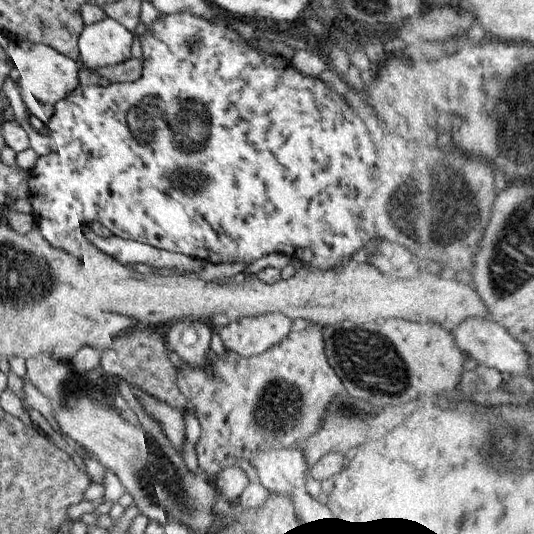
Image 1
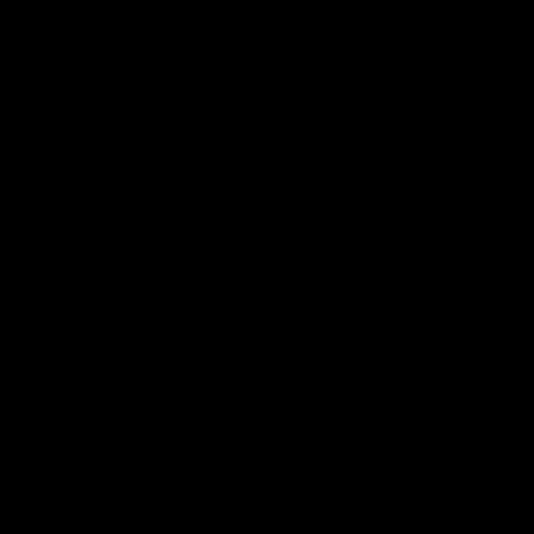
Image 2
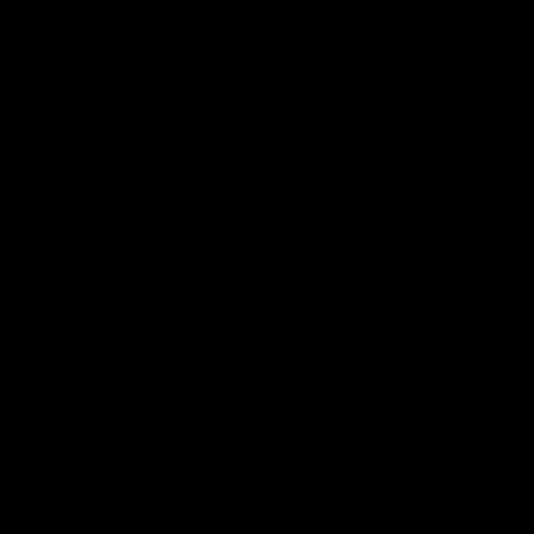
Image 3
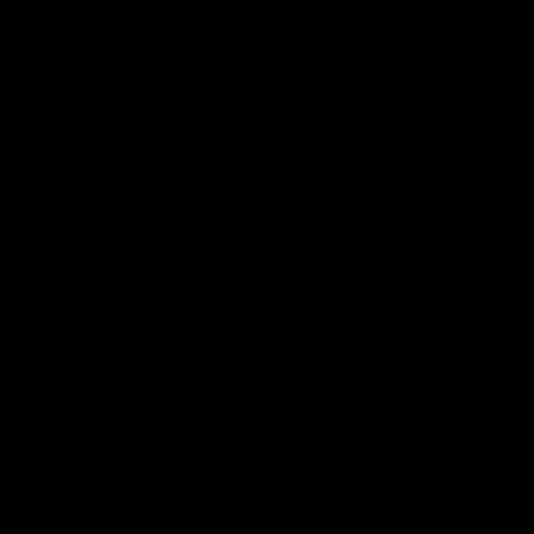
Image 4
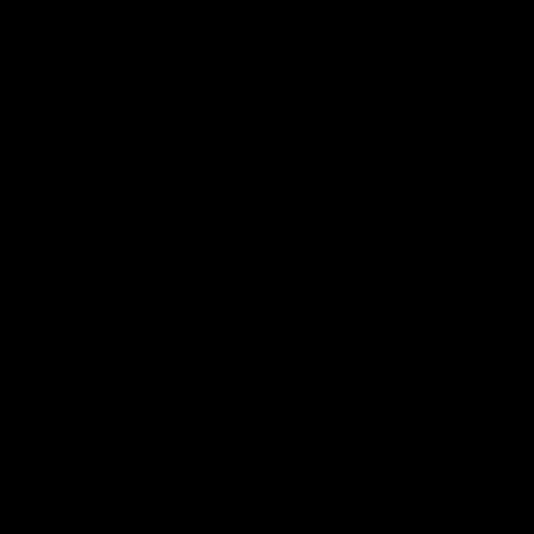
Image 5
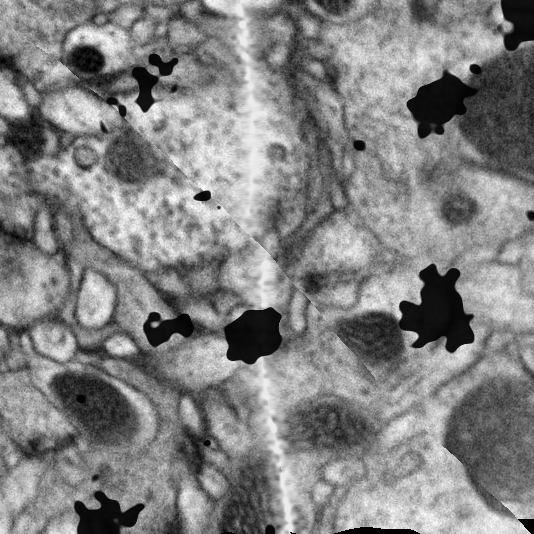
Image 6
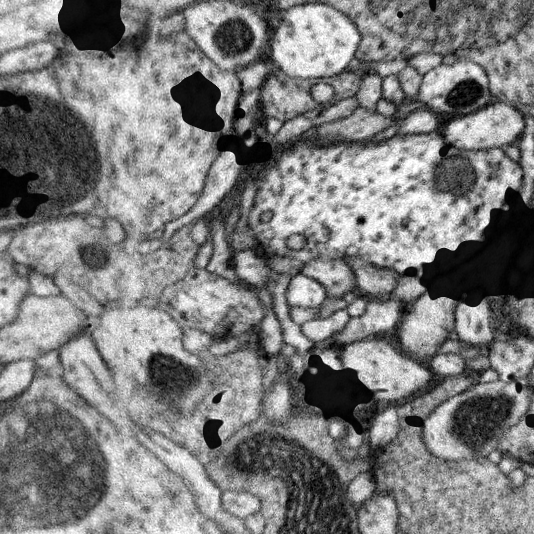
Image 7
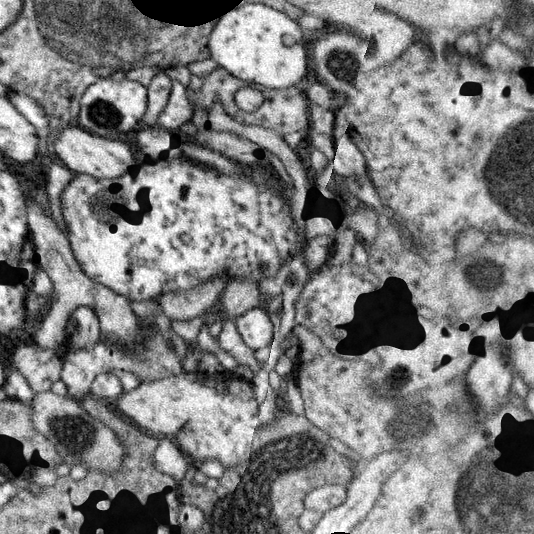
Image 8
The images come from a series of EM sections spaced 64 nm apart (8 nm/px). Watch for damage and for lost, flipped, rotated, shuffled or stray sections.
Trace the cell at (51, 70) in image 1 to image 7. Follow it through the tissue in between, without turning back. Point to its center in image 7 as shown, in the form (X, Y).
(496, 126)

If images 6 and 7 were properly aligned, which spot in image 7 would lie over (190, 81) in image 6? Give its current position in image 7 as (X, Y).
(358, 132)

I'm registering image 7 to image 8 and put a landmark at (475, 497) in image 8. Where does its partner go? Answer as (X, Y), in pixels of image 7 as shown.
(83, 471)

